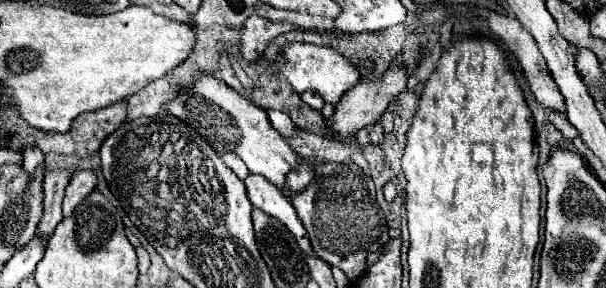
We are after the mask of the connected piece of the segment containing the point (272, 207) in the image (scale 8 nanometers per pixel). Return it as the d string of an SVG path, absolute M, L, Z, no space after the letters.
M248 174L244 184L246 184L246 192L248 192L252 206L264 210L266 214L270 214L274 218L278 218L294 234L298 246L304 252L312 252L310 242L308 242L308 234L302 226L302 222L298 220L294 206L290 204L288 198L284 198L282 190L276 188L274 184L270 184L266 178L256 176L256 174Z

